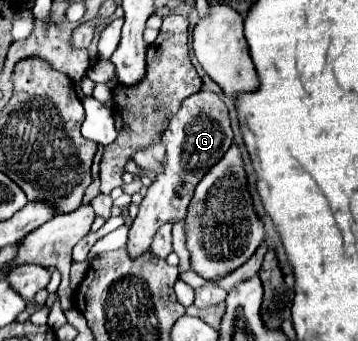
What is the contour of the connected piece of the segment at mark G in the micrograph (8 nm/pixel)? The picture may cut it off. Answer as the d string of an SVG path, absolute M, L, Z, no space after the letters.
M199 91L187 97L179 111L171 117L169 125L161 131L161 143L165 145L165 163L149 185L147 195L139 205L139 213L129 229L127 249L131 257L137 257L149 249L153 233L159 229L159 225L169 219L185 217L185 209L193 197L195 185L231 147L233 131L225 103L219 99L219 95L209 91Z

